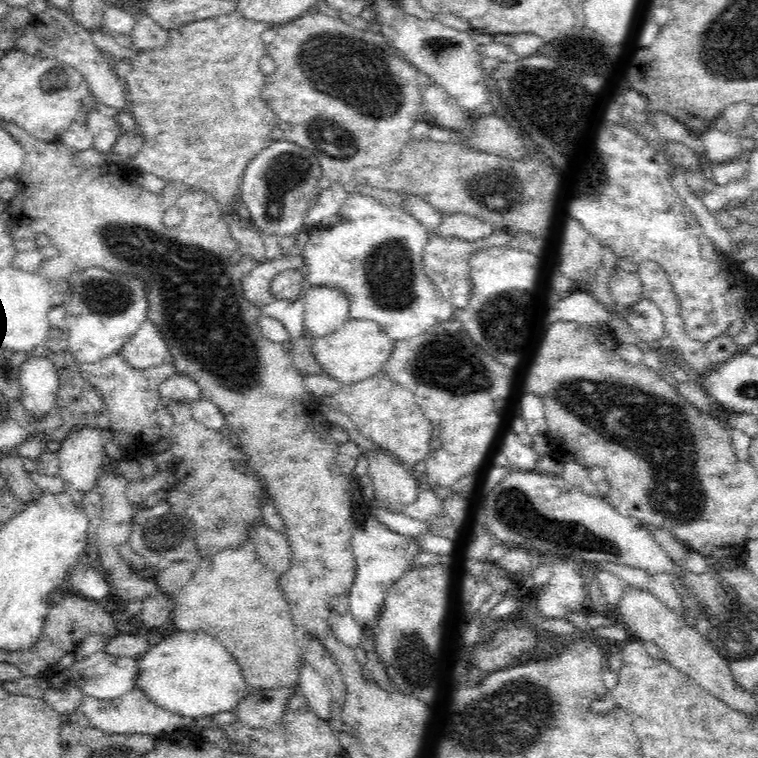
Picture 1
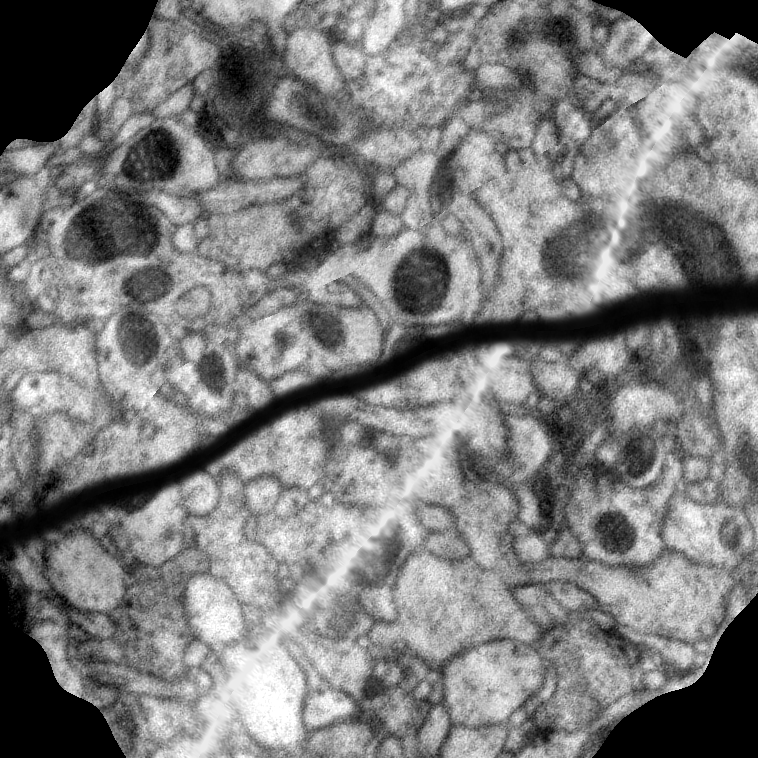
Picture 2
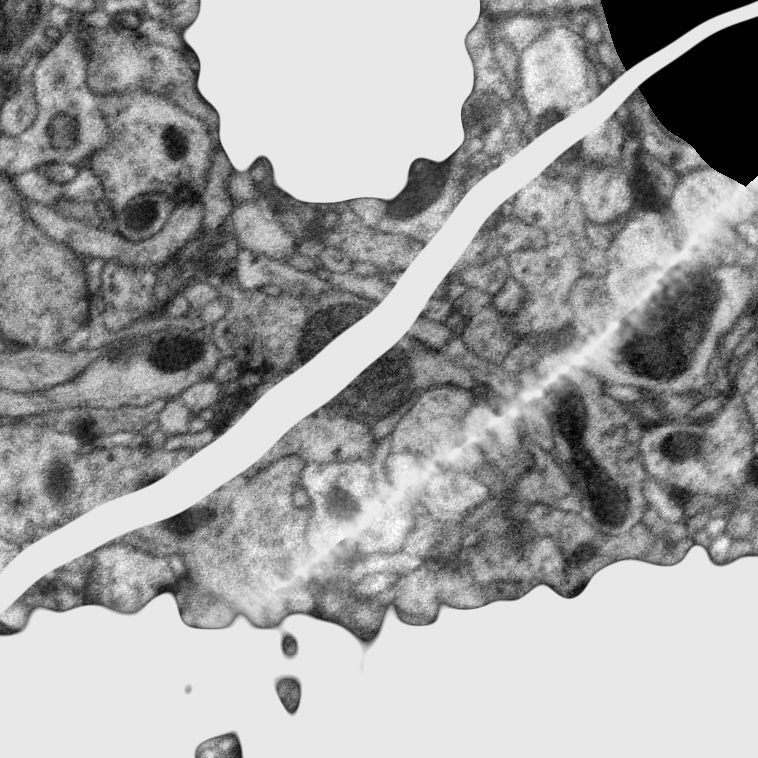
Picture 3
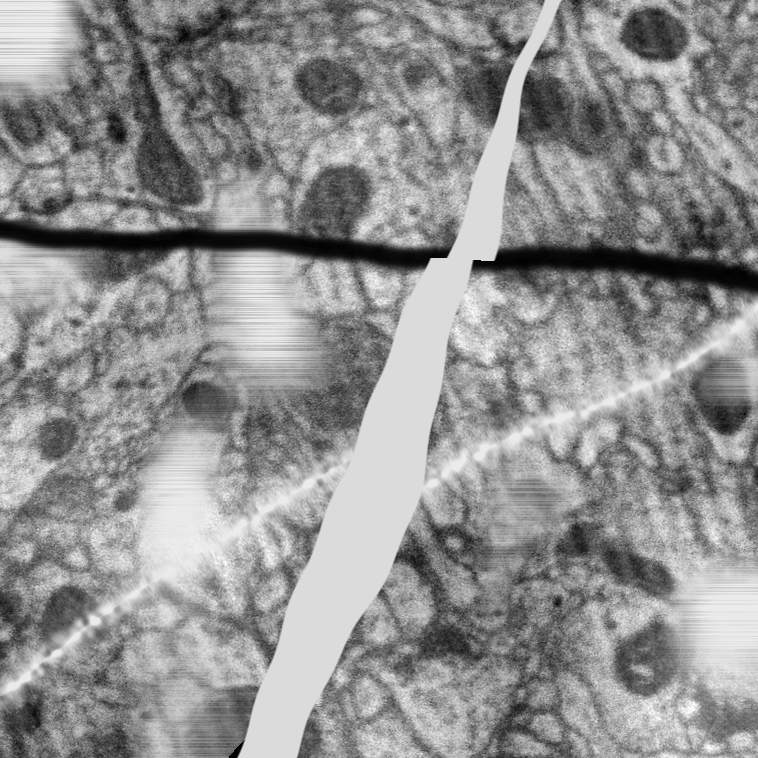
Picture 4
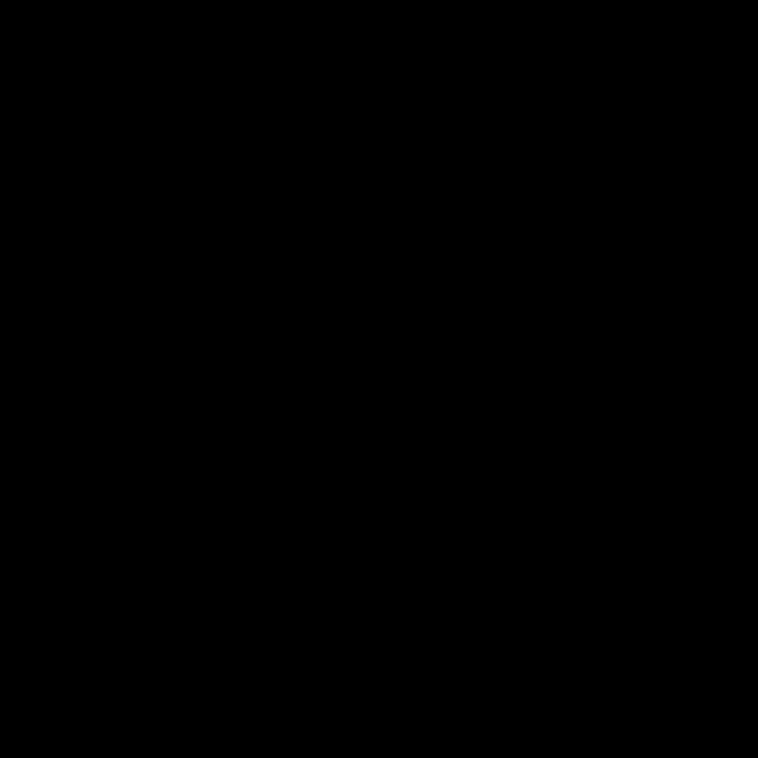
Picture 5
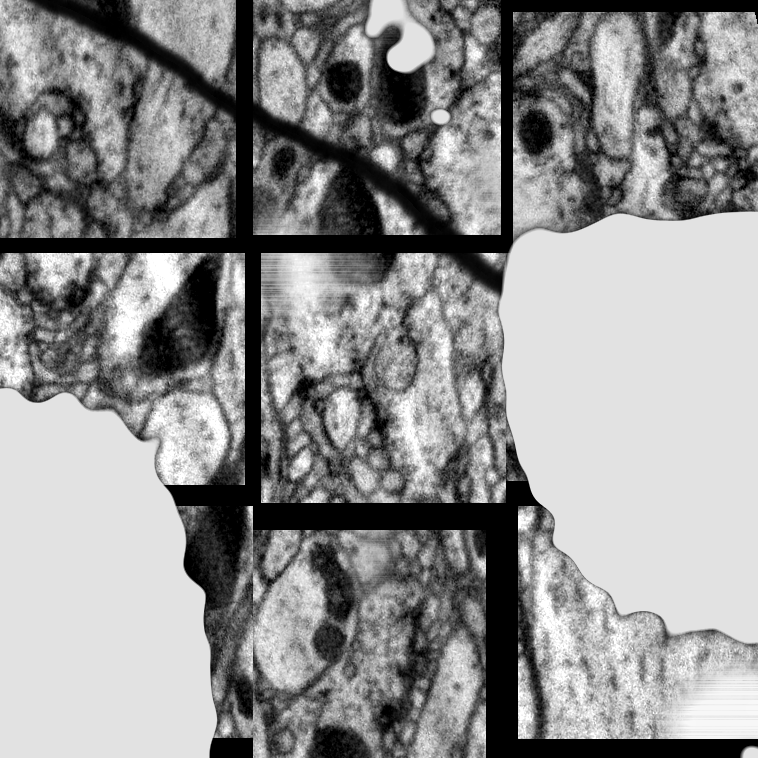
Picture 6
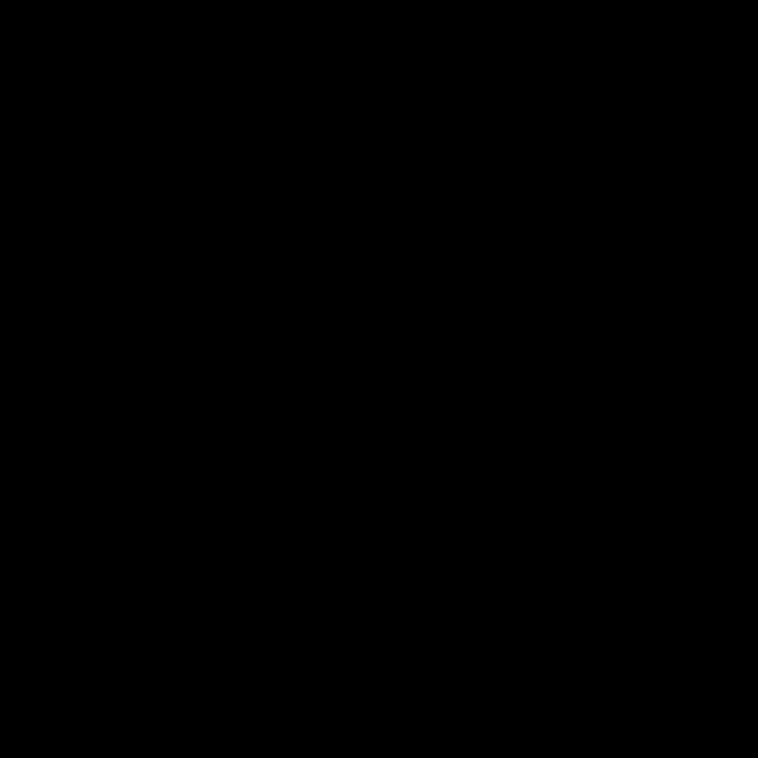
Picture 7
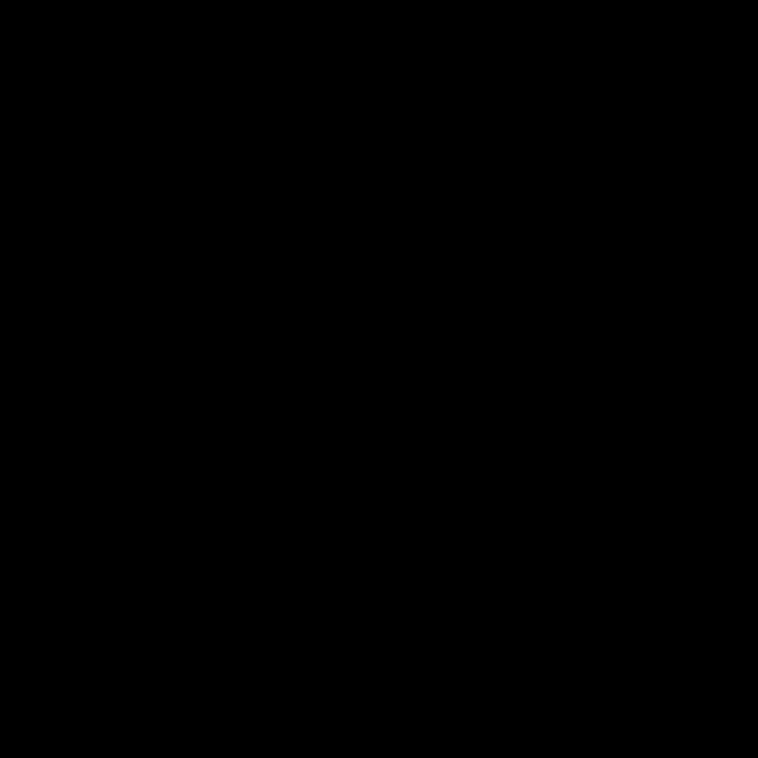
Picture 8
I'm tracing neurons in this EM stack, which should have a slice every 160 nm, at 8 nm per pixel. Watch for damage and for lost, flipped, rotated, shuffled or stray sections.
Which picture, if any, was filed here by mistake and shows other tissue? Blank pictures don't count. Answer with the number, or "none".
6

